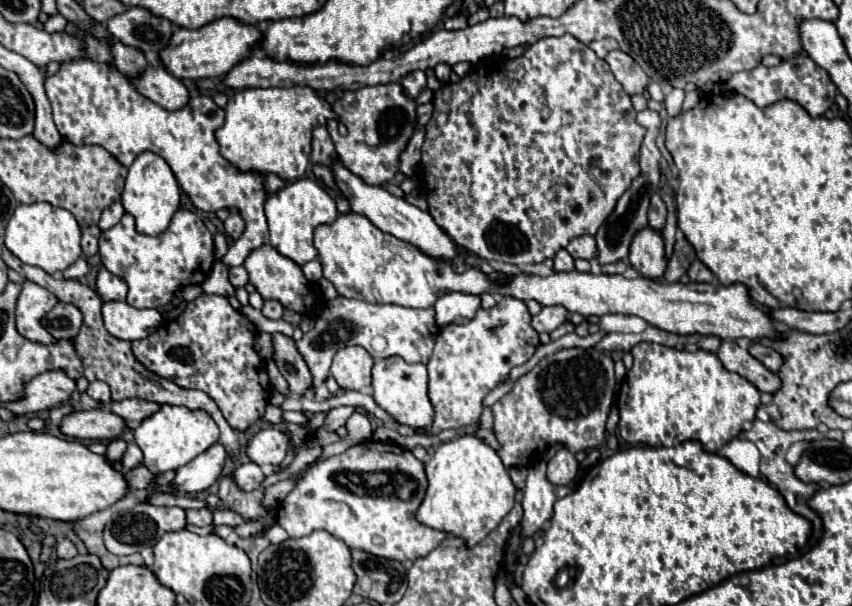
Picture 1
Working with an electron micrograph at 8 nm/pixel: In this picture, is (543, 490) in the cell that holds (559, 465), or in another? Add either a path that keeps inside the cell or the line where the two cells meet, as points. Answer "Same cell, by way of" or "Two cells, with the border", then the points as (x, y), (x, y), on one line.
Two cells, with the border (547, 462), (546, 476), (551, 483), (562, 486), (571, 485)

